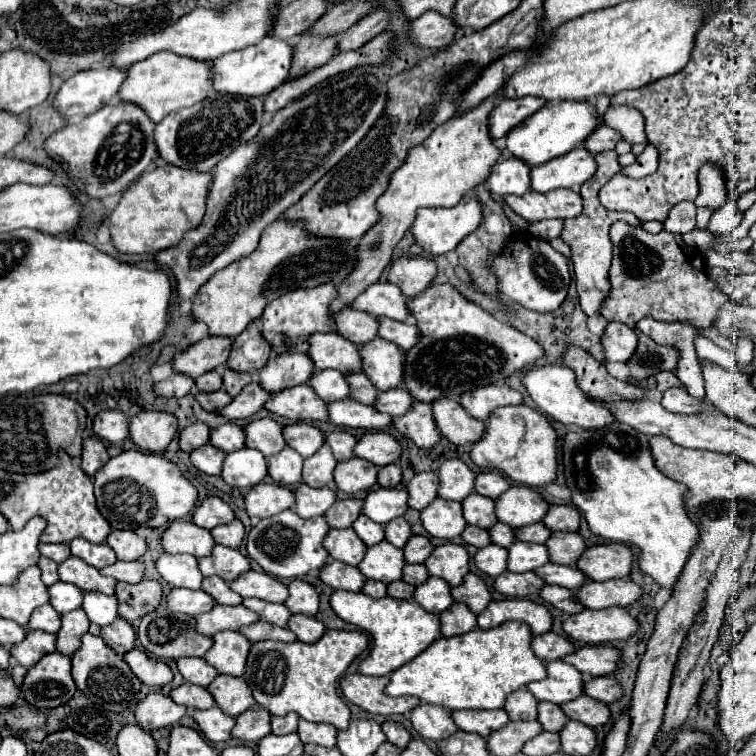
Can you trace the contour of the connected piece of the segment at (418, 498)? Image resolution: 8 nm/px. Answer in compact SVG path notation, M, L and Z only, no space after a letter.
M417 472L407 484L407 492L409 492L407 504L415 510L423 510L429 502L435 500L437 484L439 478L435 472Z

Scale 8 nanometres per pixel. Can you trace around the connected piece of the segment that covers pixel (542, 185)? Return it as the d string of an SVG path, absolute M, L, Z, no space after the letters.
M585 146L571 150L571 154L563 154L563 158L555 158L531 170L531 188L537 192L549 192L555 188L571 188L575 184L583 184L593 178L597 170L595 156L587 152Z

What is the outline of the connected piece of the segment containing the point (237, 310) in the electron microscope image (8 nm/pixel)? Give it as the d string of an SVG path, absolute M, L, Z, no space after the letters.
M279 218L267 230L261 234L261 242L257 250L253 250L249 256L239 258L237 262L225 266L217 274L213 274L205 286L199 288L195 300L193 300L193 316L197 320L203 320L209 326L211 334L217 336L229 336L235 338L239 336L253 320L261 318L265 306L279 298L285 292L299 290L299 288L313 288L325 282L339 284L343 278L347 278L357 264L357 244L351 240L339 240L339 238L321 238L321 236L311 236L301 220L287 220Z

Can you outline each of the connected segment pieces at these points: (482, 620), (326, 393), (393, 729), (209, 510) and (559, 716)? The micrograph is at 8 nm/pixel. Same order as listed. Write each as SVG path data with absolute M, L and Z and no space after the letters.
M505 598L505 600L493 600L479 616L477 626L479 628L493 628L507 620L519 620L525 622L531 628L531 634L543 634L551 630L551 614L549 610L533 600L525 598Z
M317 370L311 376L309 384L319 394L319 398L323 398L327 404L351 396L351 386L345 374L339 374L339 370L321 370L321 372Z
M383 722L381 728L383 728L383 732L385 732L385 736L387 736L387 740L391 744L395 744L397 748L405 748L407 746L411 736L399 722Z
M207 496L193 512L193 518L191 518L197 526L201 528L207 528L211 530L213 526L219 526L219 524L227 524L231 520L235 520L235 514L233 510L217 496Z
M539 702L537 704L537 720L543 726L543 730L559 732L563 728L563 724L567 722L567 716L559 710L559 706L555 706L551 702Z

